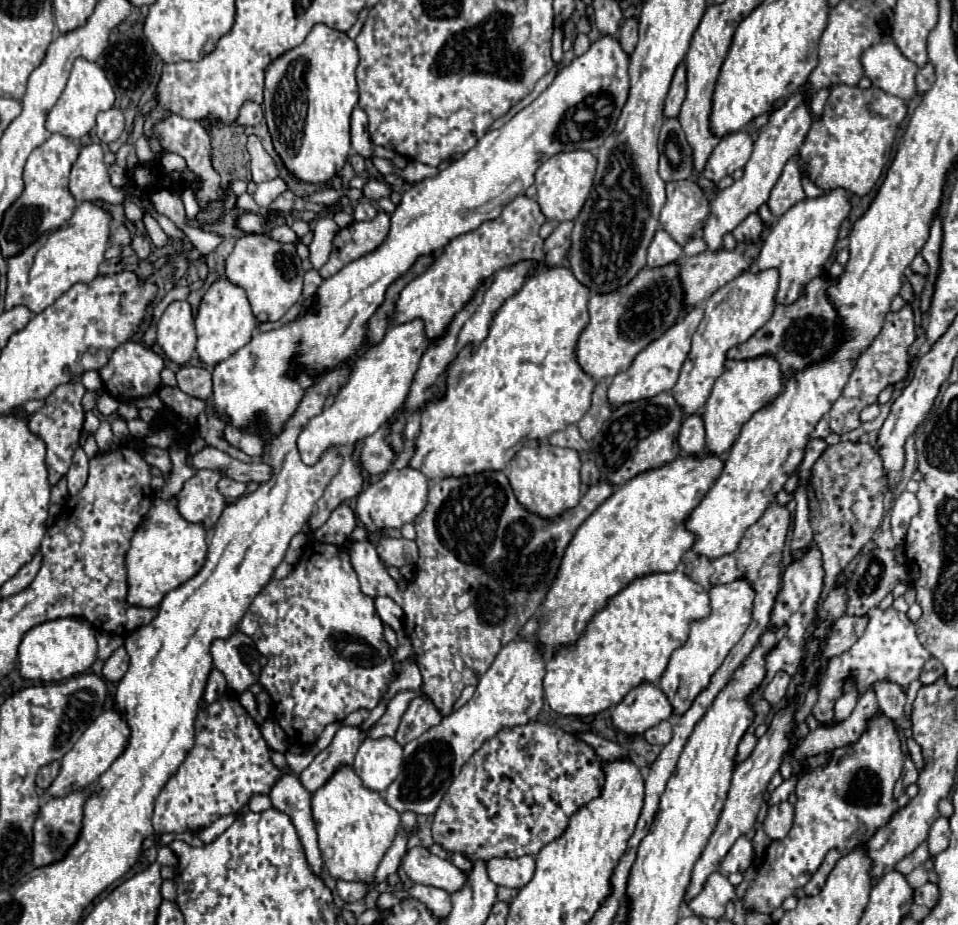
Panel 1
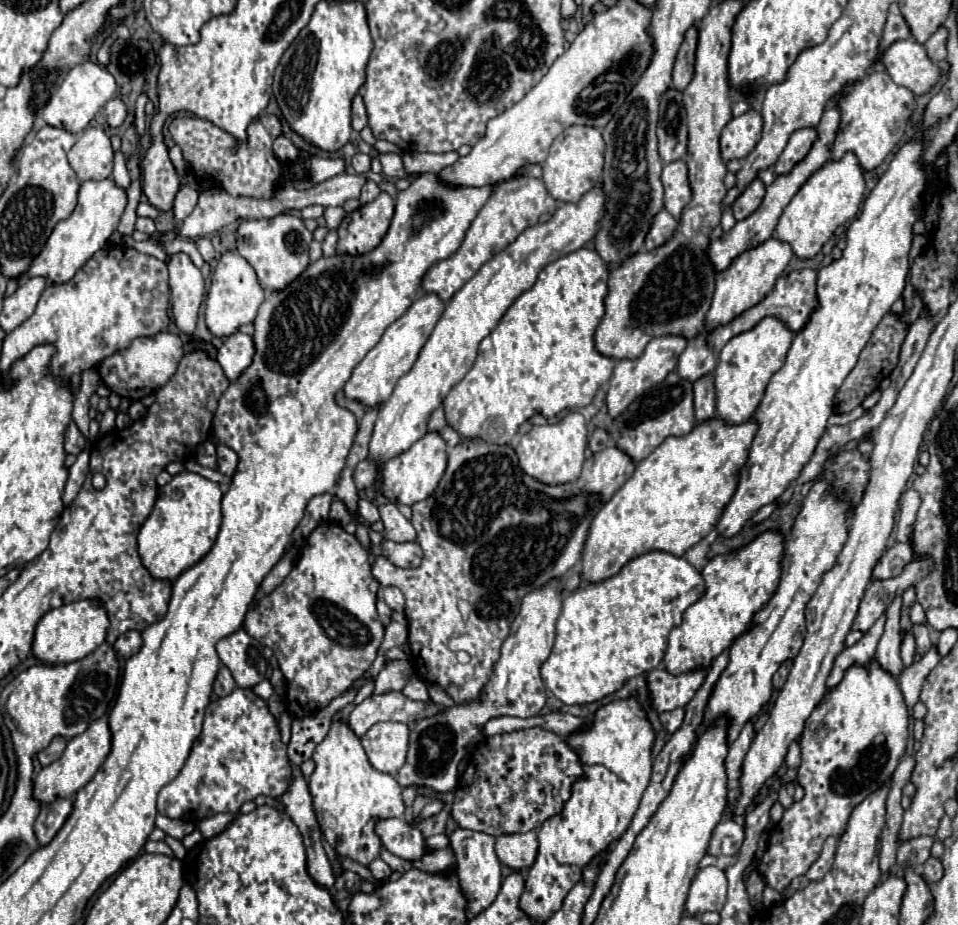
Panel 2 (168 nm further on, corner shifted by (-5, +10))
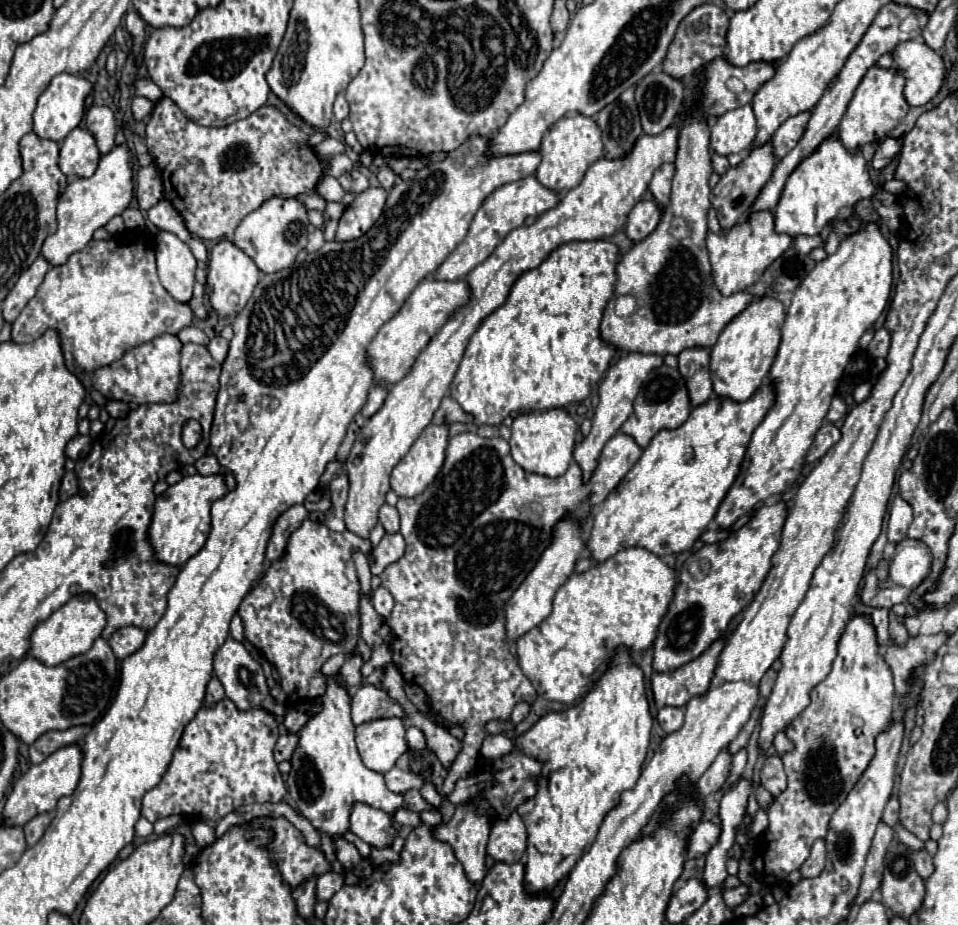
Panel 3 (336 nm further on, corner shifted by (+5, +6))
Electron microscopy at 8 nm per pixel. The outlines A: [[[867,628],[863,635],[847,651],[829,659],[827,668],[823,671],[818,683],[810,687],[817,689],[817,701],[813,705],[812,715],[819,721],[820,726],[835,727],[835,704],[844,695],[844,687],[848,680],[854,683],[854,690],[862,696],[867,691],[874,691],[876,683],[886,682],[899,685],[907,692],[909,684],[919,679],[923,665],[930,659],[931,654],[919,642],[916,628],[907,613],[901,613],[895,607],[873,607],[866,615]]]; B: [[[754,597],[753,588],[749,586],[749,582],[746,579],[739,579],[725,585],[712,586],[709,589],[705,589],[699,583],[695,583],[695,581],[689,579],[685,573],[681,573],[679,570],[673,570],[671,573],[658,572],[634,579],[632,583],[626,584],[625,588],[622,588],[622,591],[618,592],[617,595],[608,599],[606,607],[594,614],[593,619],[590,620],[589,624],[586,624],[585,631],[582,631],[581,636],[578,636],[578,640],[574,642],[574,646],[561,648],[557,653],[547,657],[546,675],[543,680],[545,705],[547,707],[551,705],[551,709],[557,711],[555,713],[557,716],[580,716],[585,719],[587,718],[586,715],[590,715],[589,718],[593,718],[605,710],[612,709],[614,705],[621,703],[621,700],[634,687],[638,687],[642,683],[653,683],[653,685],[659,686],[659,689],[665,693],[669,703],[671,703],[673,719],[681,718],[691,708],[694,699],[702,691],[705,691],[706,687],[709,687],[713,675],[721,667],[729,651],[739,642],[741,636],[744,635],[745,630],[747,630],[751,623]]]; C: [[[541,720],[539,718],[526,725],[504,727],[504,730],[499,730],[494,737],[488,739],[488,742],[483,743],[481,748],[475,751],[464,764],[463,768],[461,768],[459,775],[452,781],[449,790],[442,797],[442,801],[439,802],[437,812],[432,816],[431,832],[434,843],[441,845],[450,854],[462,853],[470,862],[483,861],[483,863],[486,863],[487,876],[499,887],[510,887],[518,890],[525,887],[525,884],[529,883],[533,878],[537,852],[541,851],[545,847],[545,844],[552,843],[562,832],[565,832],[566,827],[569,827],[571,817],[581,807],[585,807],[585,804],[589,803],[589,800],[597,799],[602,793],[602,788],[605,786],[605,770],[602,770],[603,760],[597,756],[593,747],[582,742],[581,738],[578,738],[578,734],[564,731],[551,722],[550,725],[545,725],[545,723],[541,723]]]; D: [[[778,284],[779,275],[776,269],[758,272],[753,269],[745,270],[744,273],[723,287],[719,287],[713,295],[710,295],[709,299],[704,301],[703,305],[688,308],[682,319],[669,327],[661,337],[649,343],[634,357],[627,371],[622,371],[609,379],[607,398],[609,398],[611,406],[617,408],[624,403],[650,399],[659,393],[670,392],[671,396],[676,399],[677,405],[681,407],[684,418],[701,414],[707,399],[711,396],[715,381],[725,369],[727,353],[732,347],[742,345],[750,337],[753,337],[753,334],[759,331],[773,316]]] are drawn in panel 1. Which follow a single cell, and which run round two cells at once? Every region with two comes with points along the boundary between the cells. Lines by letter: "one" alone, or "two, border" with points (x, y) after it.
A: one
B: two, border (708, 589), (709, 614), (690, 623), (686, 640), (668, 658), (658, 685)
C: two, border (534, 856), (524, 854), (517, 858), (493, 857), (486, 864)
D: two, border (703, 305), (703, 314), (690, 340), (690, 351), (685, 356), (676, 381), (670, 391)

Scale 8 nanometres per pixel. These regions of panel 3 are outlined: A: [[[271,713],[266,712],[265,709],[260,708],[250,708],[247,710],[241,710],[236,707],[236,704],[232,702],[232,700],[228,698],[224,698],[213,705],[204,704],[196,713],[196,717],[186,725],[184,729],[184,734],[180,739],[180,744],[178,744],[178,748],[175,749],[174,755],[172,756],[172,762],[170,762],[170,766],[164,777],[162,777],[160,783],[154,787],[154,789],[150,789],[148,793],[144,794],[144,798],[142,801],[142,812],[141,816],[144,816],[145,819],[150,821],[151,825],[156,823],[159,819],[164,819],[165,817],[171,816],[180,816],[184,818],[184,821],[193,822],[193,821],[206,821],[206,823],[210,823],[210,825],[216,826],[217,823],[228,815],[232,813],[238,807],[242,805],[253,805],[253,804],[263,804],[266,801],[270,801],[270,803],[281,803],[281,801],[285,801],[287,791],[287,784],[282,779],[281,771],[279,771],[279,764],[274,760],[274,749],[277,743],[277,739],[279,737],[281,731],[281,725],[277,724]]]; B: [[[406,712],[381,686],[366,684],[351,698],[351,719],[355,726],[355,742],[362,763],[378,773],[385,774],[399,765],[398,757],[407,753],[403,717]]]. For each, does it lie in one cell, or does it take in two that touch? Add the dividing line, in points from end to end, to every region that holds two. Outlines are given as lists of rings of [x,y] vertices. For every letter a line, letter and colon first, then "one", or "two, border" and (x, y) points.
A: one
B: two, border (402, 720), (395, 716), (375, 718), (355, 726)

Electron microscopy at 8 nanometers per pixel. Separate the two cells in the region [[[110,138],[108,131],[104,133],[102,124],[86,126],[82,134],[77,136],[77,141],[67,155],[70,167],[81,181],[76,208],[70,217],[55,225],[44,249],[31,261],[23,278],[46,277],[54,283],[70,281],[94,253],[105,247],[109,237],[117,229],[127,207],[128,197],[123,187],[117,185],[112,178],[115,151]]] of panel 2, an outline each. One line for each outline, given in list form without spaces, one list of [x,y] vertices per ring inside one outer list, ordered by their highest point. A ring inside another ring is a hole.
[[[102,124],[86,126],[74,142],[67,158],[76,176],[83,181],[101,181],[111,178],[113,170],[113,151],[110,133],[104,133]]]
[[[113,178],[101,181],[83,181],[78,190],[77,204],[70,217],[55,225],[50,237],[46,240],[44,249],[31,261],[29,269],[23,276],[46,277],[54,283],[70,281],[80,267],[108,243],[109,237],[117,229],[121,215],[128,204],[128,197],[123,187],[117,185]]]

